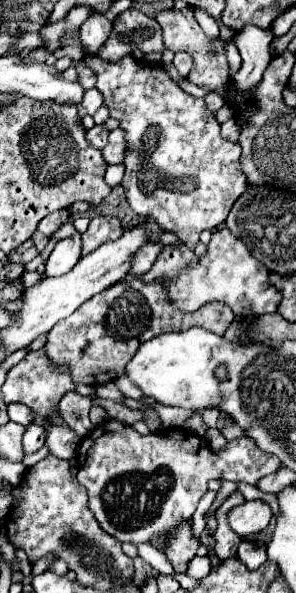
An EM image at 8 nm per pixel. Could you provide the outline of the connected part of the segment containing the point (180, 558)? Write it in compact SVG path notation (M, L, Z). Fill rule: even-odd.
M189 521L181 523L177 529L173 529L171 533L167 533L161 539L169 539L169 547L167 547L165 555L169 557L173 569L179 571L179 573L185 573L187 563L191 561L191 557L195 555L197 547L199 547L199 541L193 539L193 535L191 535ZM169 537L175 537L175 539L169 539Z

